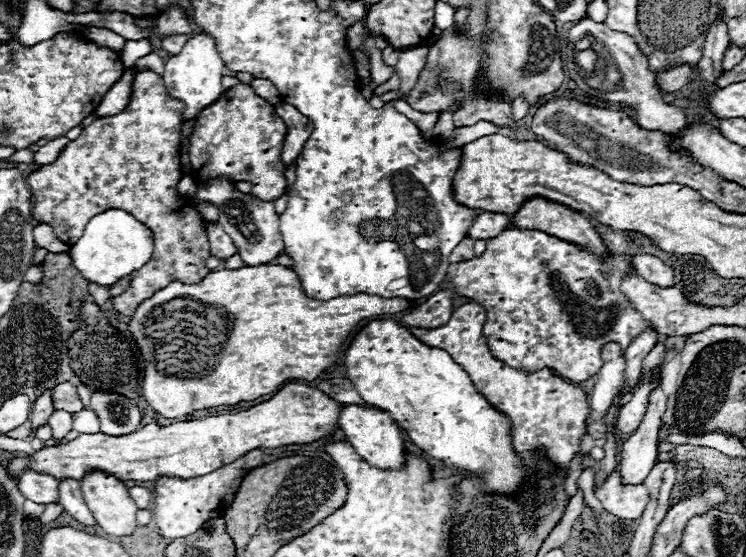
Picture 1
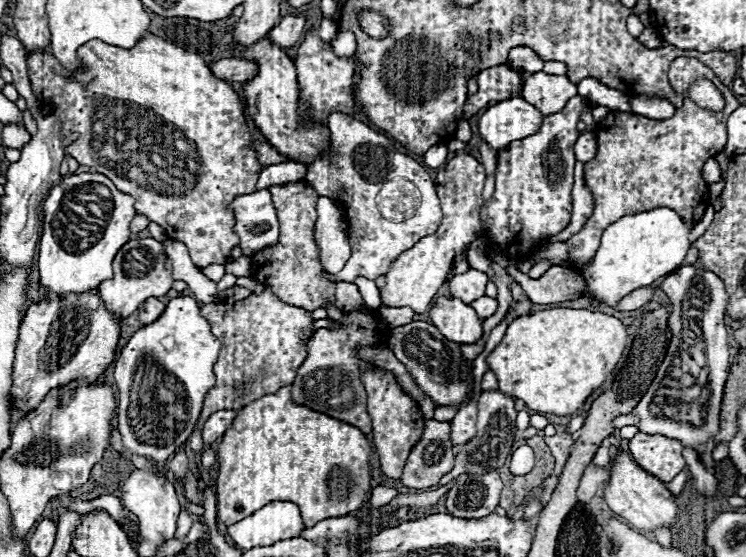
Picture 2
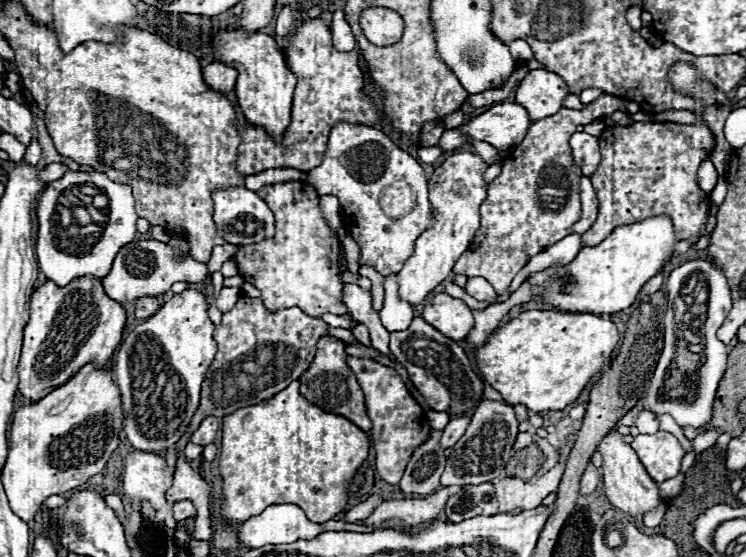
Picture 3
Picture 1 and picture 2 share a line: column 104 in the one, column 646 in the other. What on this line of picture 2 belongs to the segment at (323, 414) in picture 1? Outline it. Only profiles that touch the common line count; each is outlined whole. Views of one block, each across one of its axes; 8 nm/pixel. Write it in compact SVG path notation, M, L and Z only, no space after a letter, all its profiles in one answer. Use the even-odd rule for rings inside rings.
M638 432L630 440L628 450L634 462L642 470L646 470L648 474L656 476L662 482L670 482L678 472L686 468L684 458L682 458L684 446L672 438L650 436L650 434Z

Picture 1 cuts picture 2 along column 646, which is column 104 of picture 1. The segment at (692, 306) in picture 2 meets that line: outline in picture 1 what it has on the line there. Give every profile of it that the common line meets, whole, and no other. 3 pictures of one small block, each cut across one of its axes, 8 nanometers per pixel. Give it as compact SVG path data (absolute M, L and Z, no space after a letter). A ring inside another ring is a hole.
M94 388L90 410L96 412L100 420L100 432L104 434L130 434L132 430L142 428L142 410L134 400L124 398L122 394Z

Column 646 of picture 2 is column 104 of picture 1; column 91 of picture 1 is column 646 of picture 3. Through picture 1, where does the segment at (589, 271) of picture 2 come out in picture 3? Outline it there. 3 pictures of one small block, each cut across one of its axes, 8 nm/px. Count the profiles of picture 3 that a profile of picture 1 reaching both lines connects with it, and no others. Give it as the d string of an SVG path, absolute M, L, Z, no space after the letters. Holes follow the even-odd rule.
M668 216L648 218L638 224L616 228L606 240L596 246L586 246L566 266L550 266L532 272L526 280L532 286L532 300L552 304L560 312L606 316L630 308L636 302L638 290L670 262L672 246L676 244L672 220Z

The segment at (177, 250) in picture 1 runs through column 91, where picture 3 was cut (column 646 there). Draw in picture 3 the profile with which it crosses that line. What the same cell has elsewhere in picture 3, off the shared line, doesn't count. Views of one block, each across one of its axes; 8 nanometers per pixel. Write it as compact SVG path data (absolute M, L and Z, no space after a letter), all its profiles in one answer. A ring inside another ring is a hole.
M702 112L694 126L662 122L632 126L608 126L600 136L602 162L590 176L598 194L598 218L588 232L582 234L582 246L600 244L614 228L636 224L652 216L668 216L672 220L676 240L692 240L706 226L710 200L698 186L696 172L714 150L714 134L704 124Z

